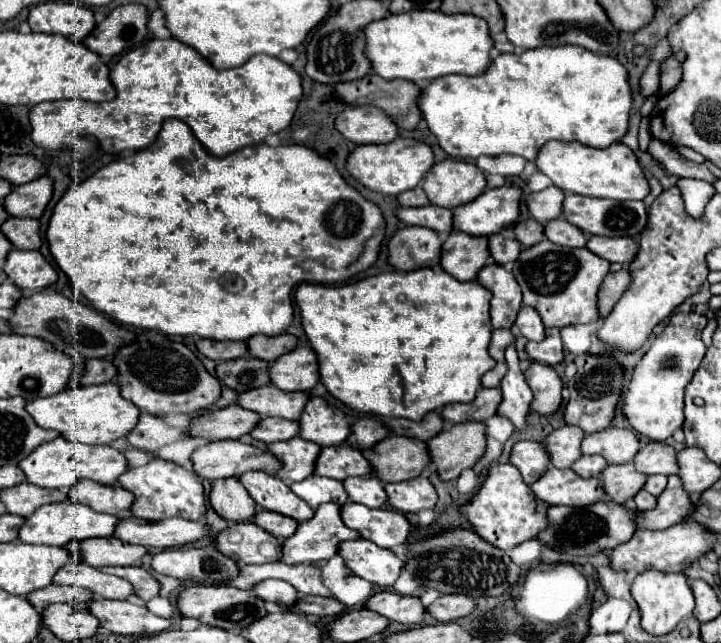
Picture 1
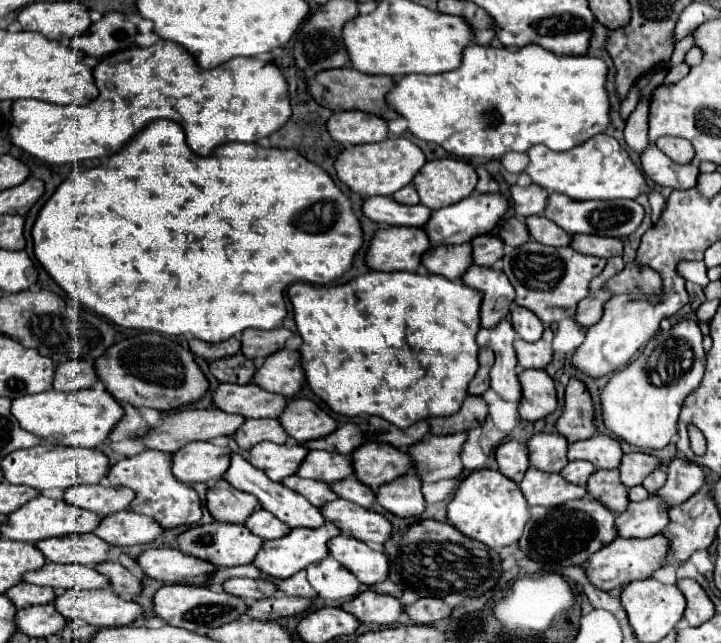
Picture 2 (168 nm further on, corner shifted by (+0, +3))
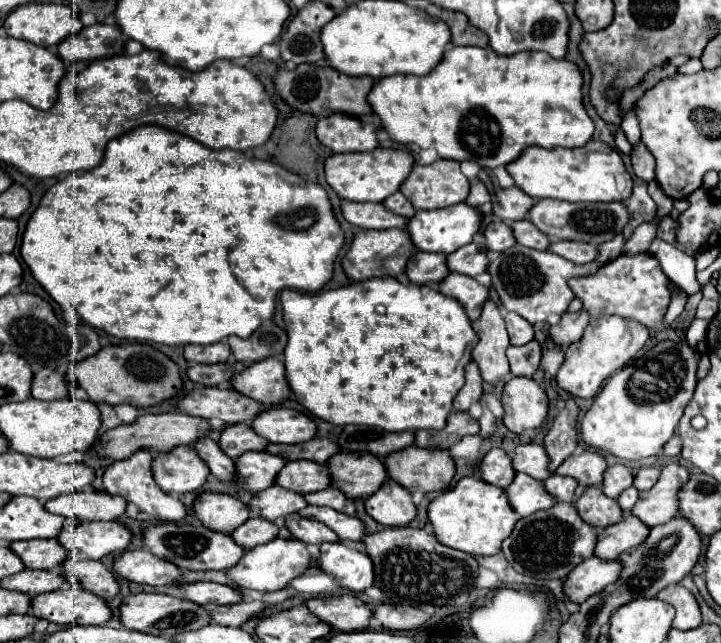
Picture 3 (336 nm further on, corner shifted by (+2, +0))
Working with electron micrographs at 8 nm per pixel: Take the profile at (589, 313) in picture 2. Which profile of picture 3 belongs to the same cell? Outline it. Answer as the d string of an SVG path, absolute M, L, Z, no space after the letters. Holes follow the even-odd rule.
M578 311L578 313L564 313L562 321L554 327L550 327L548 335L550 339L560 345L560 347L568 347L576 341L580 341L586 325L588 325L590 317L586 311Z

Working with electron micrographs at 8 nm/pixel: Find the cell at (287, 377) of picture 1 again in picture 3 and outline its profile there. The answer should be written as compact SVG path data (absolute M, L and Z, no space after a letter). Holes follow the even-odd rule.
M268 357L256 365L246 367L230 383L238 393L244 393L262 405L278 405L290 393L284 373L284 363Z

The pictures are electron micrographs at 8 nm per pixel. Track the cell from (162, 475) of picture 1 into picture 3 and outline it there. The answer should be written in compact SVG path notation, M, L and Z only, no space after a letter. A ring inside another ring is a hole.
M140 451L140 453L134 453L132 457L124 459L124 461L114 461L106 473L104 473L104 489L112 495L120 495L126 499L126 515L132 517L132 519L138 519L138 521L180 521L184 519L186 515L186 507L166 495L154 481L152 477L152 471L150 471L150 465L152 465L152 455L148 451Z

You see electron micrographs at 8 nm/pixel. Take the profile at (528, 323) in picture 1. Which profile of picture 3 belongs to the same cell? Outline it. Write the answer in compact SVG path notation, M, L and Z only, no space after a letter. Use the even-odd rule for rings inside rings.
M506 313L504 321L506 321L506 331L508 331L508 337L510 337L510 345L524 345L524 343L534 339L532 325L526 319L522 319L518 313Z

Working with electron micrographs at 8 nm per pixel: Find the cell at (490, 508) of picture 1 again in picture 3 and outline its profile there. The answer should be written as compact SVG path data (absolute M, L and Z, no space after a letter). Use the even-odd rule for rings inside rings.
M462 477L454 489L440 493L428 505L428 521L434 527L434 537L452 549L470 553L474 557L488 557L500 553L500 543L512 533L518 517L508 505L506 493L476 477Z

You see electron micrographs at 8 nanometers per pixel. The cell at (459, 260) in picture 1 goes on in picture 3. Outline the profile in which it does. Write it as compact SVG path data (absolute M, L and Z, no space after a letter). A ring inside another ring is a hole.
M418 251L406 265L406 277L416 285L436 285L448 275L444 253Z

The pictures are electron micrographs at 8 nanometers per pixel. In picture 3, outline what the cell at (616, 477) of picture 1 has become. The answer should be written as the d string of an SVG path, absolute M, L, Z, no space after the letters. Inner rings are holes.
M586 487L584 495L574 503L582 521L592 527L608 527L622 519L620 505L610 499L598 487Z

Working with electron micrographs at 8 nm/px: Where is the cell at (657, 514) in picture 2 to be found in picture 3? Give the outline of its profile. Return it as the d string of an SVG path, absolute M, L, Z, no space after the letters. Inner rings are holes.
M628 511L616 525L598 529L598 543L594 555L602 561L616 561L624 551L640 545L648 537L650 529Z

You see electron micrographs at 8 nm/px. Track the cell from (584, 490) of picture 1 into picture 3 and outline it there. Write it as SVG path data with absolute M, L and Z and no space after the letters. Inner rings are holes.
M516 473L514 481L506 489L506 497L508 497L508 503L512 505L512 509L520 517L528 517L536 511L550 509L556 503L556 499L546 493L546 489L542 487L540 481L532 479L524 473Z

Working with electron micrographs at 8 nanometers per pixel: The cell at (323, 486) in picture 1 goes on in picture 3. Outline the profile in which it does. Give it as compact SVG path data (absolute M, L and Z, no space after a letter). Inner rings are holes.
M272 485L272 487L256 493L250 501L250 509L256 511L258 517L268 519L268 521L278 521L304 507L306 507L306 501L302 495L282 489L278 485Z

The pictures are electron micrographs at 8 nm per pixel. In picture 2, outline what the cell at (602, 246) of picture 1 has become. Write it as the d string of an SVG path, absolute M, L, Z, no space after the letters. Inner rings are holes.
M576 234L572 244L576 252L598 256L598 258L610 258L610 256L622 256L624 242L620 238L602 238L594 234Z

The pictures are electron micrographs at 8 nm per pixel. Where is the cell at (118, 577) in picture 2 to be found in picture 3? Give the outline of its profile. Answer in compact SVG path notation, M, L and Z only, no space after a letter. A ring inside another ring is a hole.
M70 555L64 563L64 577L78 589L86 589L102 599L114 597L120 587L116 577L100 563L100 561L90 561L90 559L76 559Z

